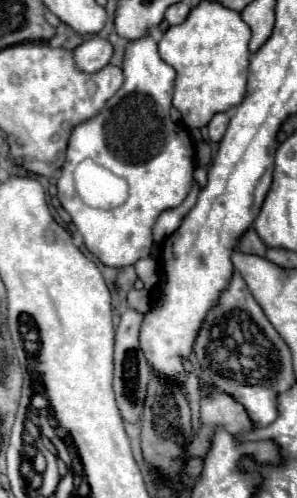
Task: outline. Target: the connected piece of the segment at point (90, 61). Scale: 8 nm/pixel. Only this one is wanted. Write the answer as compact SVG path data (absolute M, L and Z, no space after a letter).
M94 35L92 39L84 41L82 45L78 45L74 49L74 61L80 71L94 73L110 63L112 53L114 53L114 49L112 49L110 41L102 39L100 35Z

